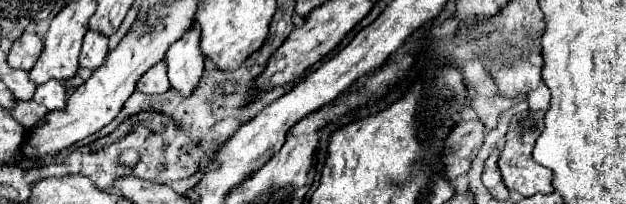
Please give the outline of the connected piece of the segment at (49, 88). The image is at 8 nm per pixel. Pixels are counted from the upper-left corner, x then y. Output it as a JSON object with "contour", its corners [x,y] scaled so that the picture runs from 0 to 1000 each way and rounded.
{"contour":[[[80,392],[80,402],[67,412],[67,422],[61,422],[58,451],[54,451],[54,500],[73,520],[77,539],[96,539],[96,529],[102,529],[102,510],[105,510],[105,451],[102,451],[99,402]]]}

